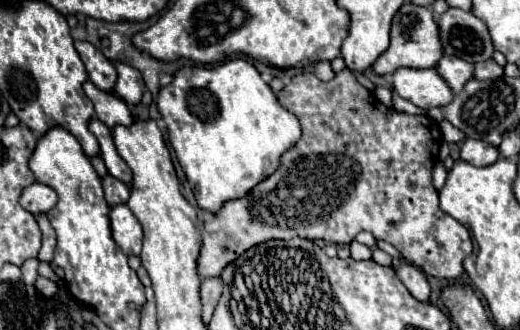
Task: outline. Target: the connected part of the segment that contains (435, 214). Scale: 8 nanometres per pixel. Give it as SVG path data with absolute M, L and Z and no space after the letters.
M349 68L337 72L335 78L329 80L329 82L321 82L321 80L319 80L315 74L311 74L311 72L297 74L297 76L293 76L291 82L277 94L277 98L279 98L279 102L281 102L289 112L293 112L293 114L299 118L301 128L303 128L303 134L301 134L299 142L297 142L293 148L289 148L289 150L281 156L279 168L277 168L269 178L265 178L265 180L261 180L257 186L253 186L253 190L249 190L247 196L225 202L215 214L211 214L209 220L203 222L203 230L201 230L201 234L203 234L203 244L201 244L201 252L199 252L199 260L197 260L197 274L201 274L201 278L215 278L215 276L219 276L221 270L223 270L229 262L233 262L237 256L241 256L241 254L243 254L245 250L249 250L251 246L261 244L261 242L265 242L265 240L273 240L273 238L291 240L291 238L299 236L299 238L307 238L307 240L325 240L325 242L335 242L335 244L351 244L353 238L355 238L361 230L371 232L371 234L375 236L375 240L385 240L385 242L393 244L409 264L421 268L425 274L431 274L431 276L435 276L435 278L447 278L447 280L455 280L455 278L459 278L459 276L463 274L463 258L469 256L471 250L473 250L471 234L469 234L469 230L467 230L463 224L459 224L455 218L451 218L449 214L441 212L441 208L439 208L439 194L437 194L437 190L435 190L435 186L433 186L433 182L431 182L431 170L433 170L433 166L435 166L435 162L437 162L439 142L441 142L441 130L439 130L437 122L433 122L429 116L411 116L411 114L397 112L397 110L393 110L393 108L383 106L367 88L363 88L363 86L357 82L355 74L353 74Z

